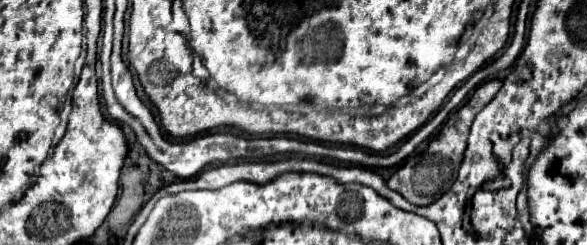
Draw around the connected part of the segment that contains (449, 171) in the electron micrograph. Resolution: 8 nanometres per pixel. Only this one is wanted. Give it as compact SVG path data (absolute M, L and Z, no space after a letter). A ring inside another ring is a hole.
M492 80L492 82L486 82L480 88L476 88L476 92L470 96L470 100L462 108L458 108L454 114L448 116L446 124L442 126L440 134L430 142L428 150L424 154L408 158L406 164L400 166L392 174L392 178L388 180L388 188L396 190L410 204L416 204L416 206L428 206L434 200L438 200L442 194L446 194L458 178L458 166L460 166L462 154L466 150L466 140L468 140L468 134L470 134L470 126L472 126L476 114L496 96L500 86L502 86L500 80ZM412 178L414 178L414 184L412 184Z

